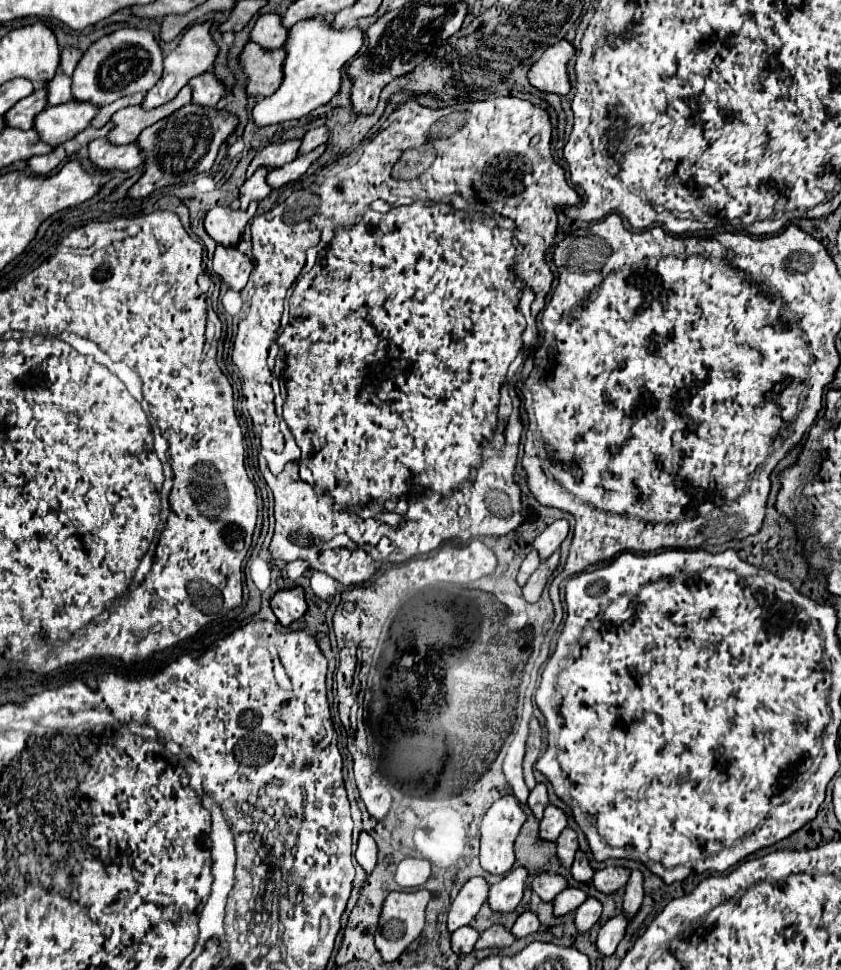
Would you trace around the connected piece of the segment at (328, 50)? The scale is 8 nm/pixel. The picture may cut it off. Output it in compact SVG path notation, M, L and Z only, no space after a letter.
M313 16L307 20L297 22L289 30L287 38L287 60L285 60L285 78L281 88L271 94L269 98L263 98L253 108L253 120L257 126L269 126L293 118L307 116L311 110L325 106L339 90L341 90L341 74L343 68L353 60L353 56L363 46L363 30L353 28L333 28L331 20L325 16Z

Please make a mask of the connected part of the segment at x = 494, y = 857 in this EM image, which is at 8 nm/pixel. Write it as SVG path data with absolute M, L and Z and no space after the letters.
M501 796L481 822L481 868L489 874L507 874L513 868L513 842L525 822L515 796Z

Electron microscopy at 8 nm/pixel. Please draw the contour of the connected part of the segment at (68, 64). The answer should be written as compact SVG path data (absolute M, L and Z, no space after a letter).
M67 46L67 48L61 52L61 70L63 70L67 76L71 76L73 70L75 70L75 66L79 64L81 56L83 56L83 52L81 52L79 48L69 48L69 46Z

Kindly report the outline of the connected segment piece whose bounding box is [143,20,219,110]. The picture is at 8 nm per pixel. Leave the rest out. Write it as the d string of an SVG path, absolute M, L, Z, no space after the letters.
M207 20L207 22L203 22L203 24L193 24L193 26L189 26L189 30L183 32L179 46L177 46L169 56L165 56L163 76L161 76L159 82L147 92L145 102L143 102L143 108L149 108L149 110L151 110L151 108L157 108L157 106L173 100L173 98L179 94L179 90L181 90L183 86L187 86L187 82L189 82L191 78L195 78L195 76L199 76L199 74L203 74L203 72L207 72L207 70L213 68L215 58L217 58L217 54L219 54L219 46L217 46L217 44L213 42L213 38L211 38L211 32L209 32L209 30L211 30L211 24L213 24L211 20Z

